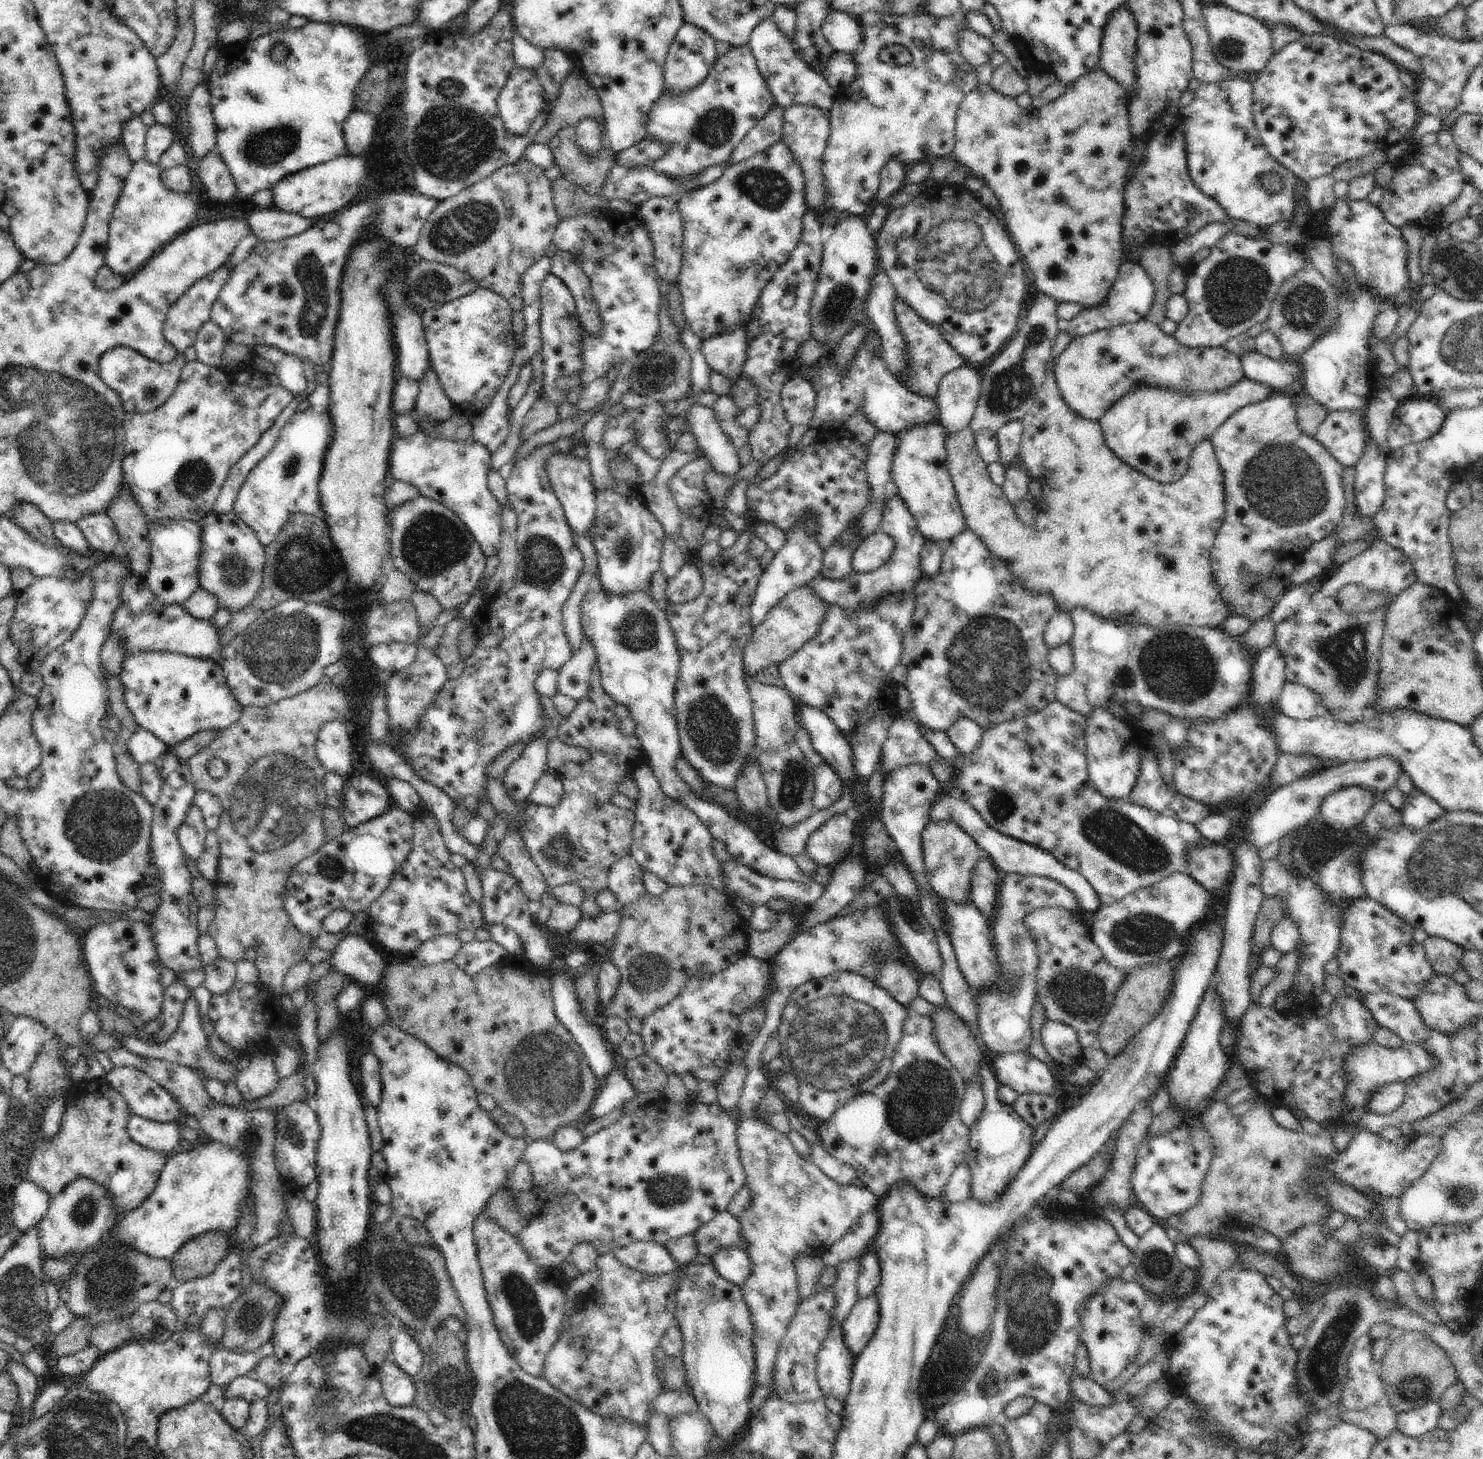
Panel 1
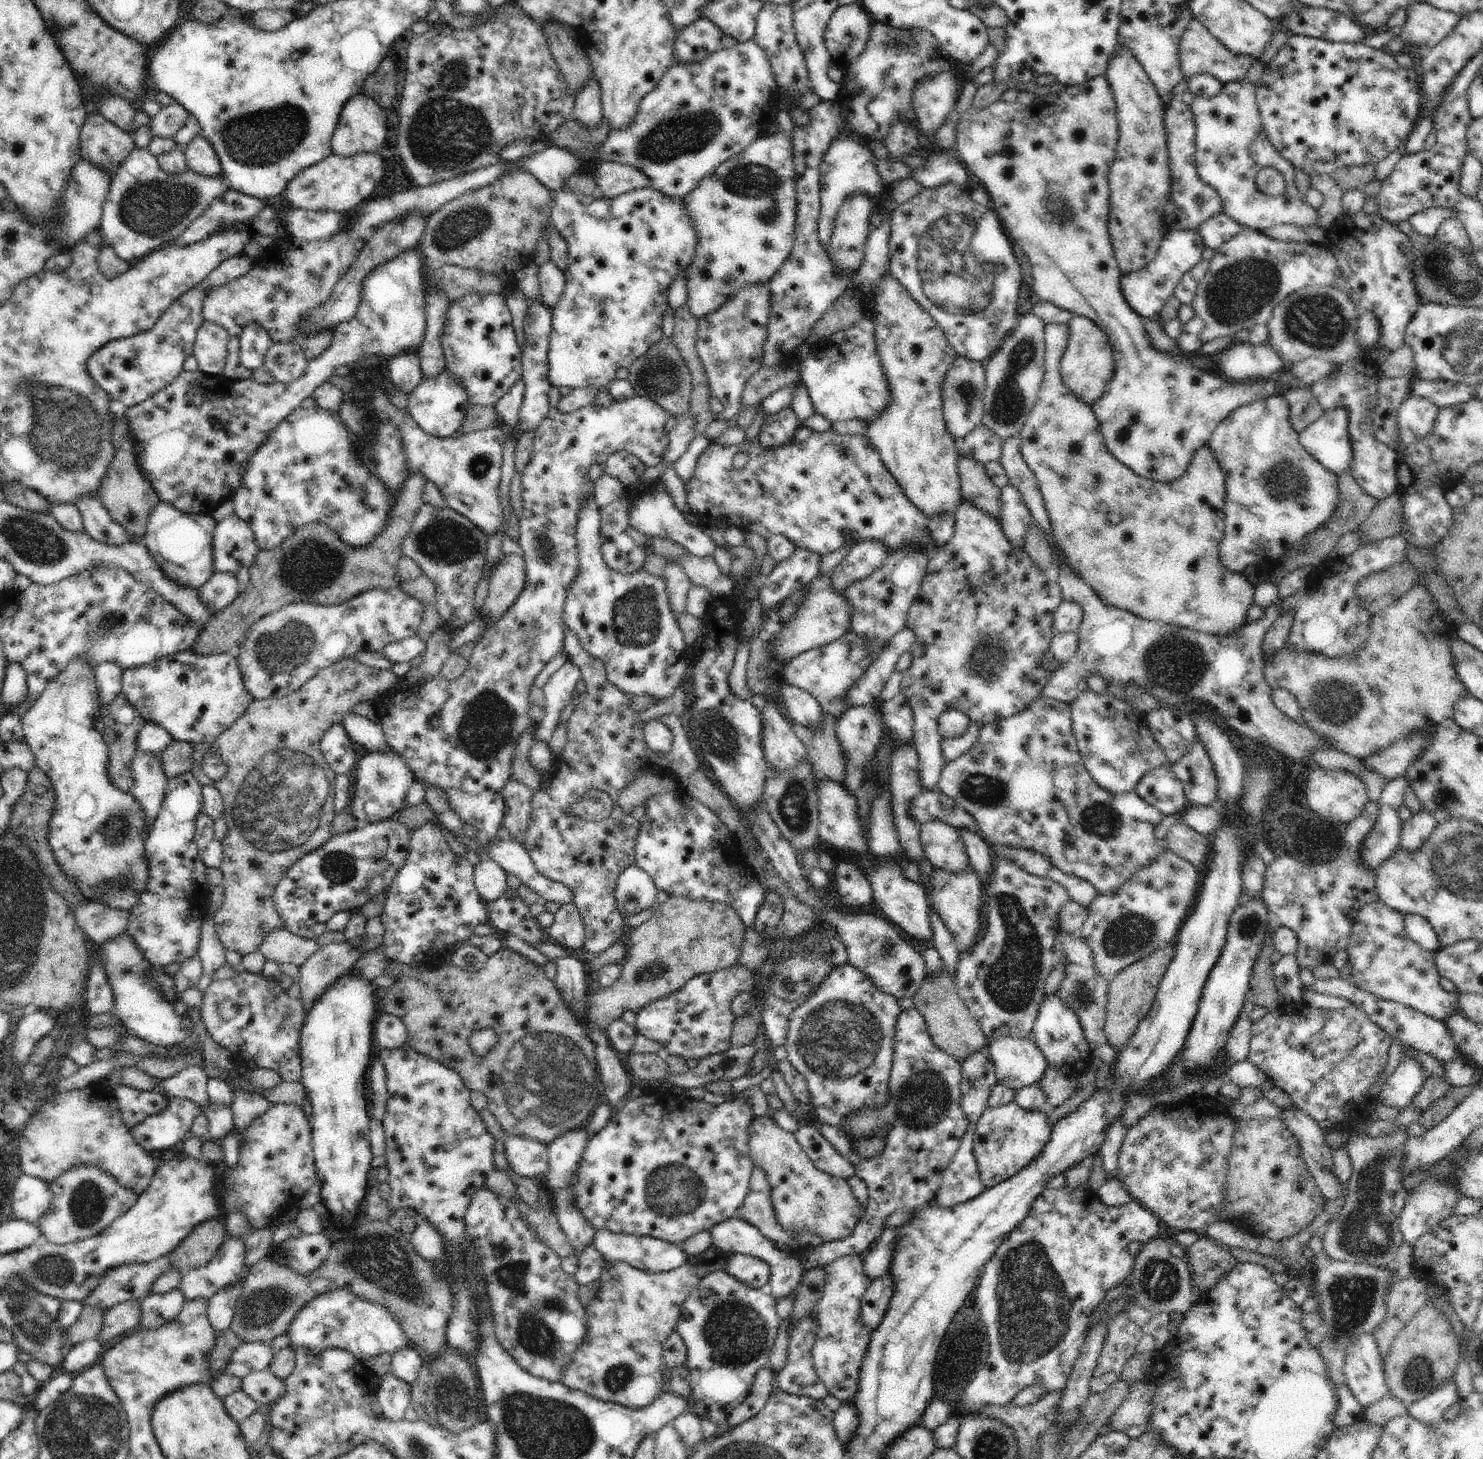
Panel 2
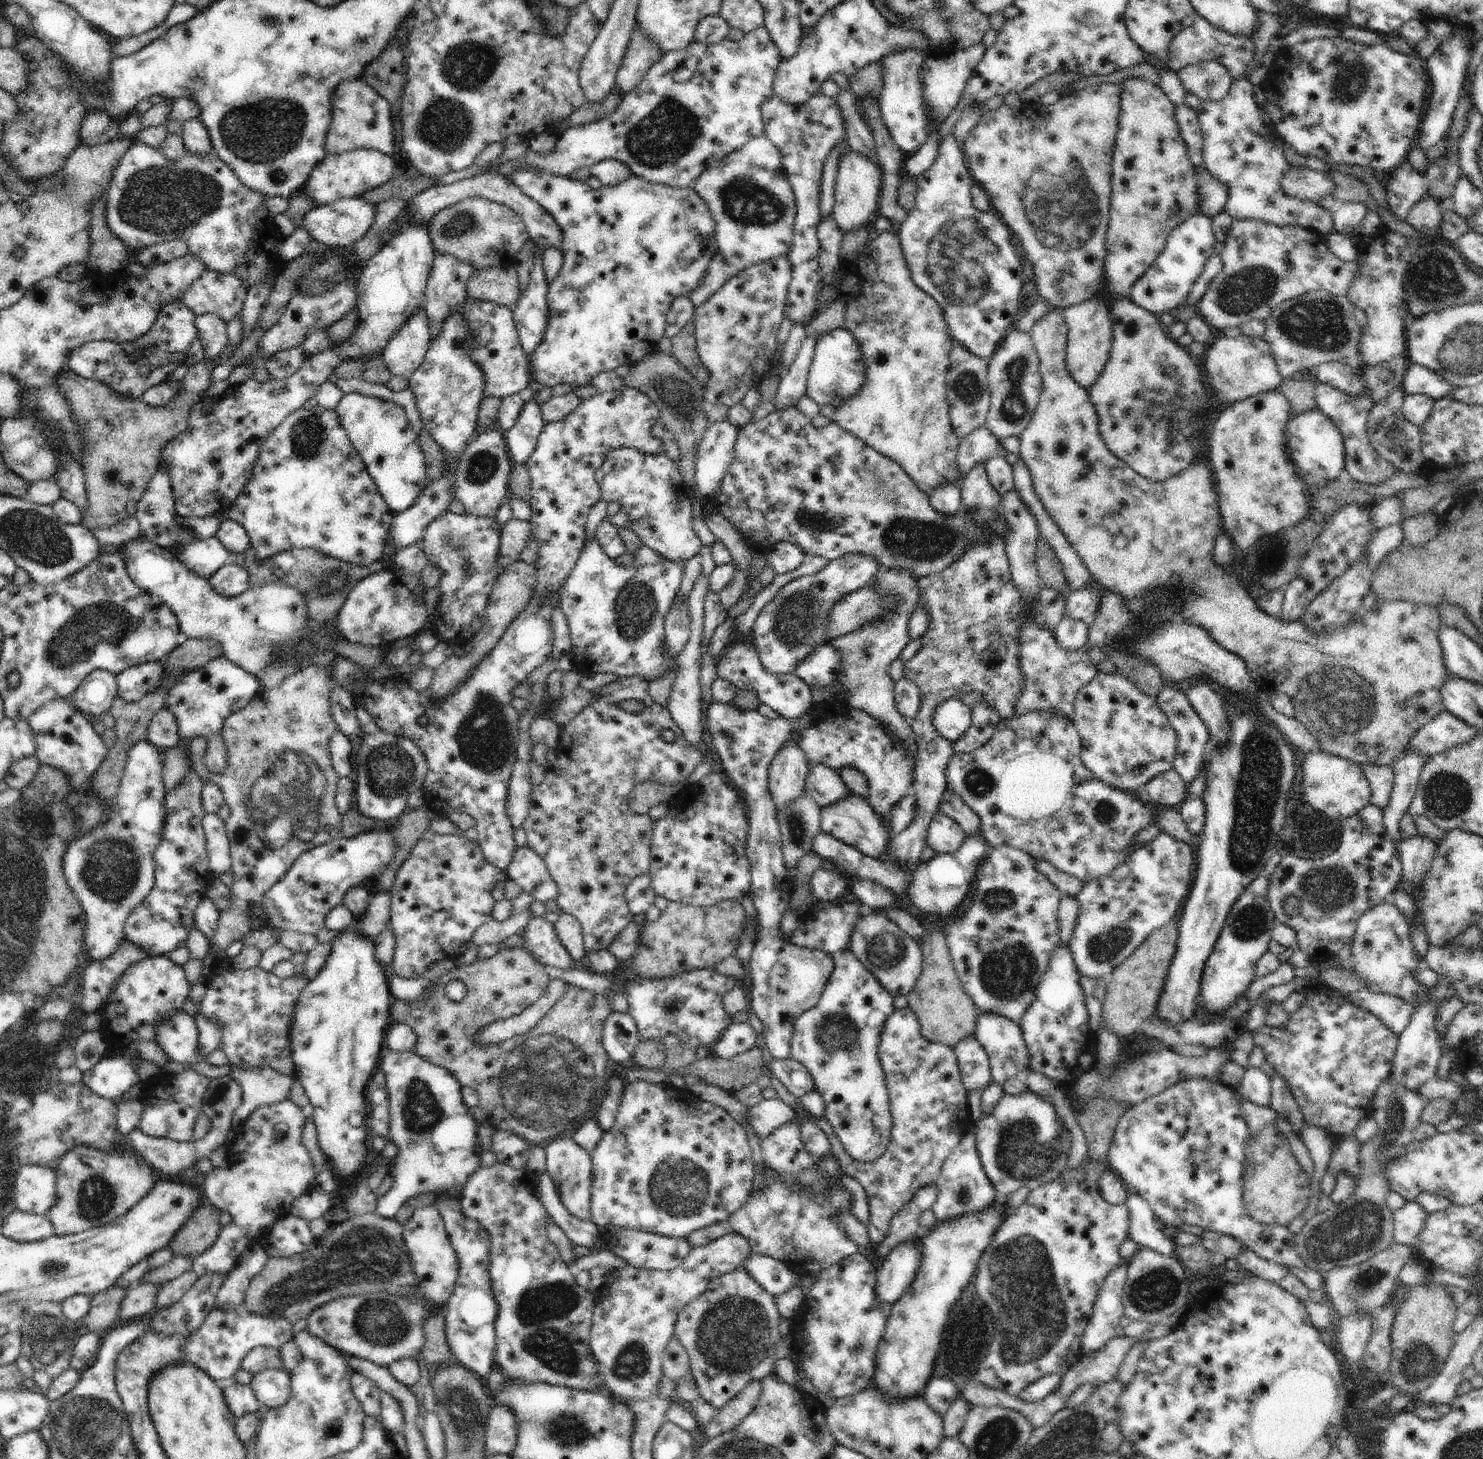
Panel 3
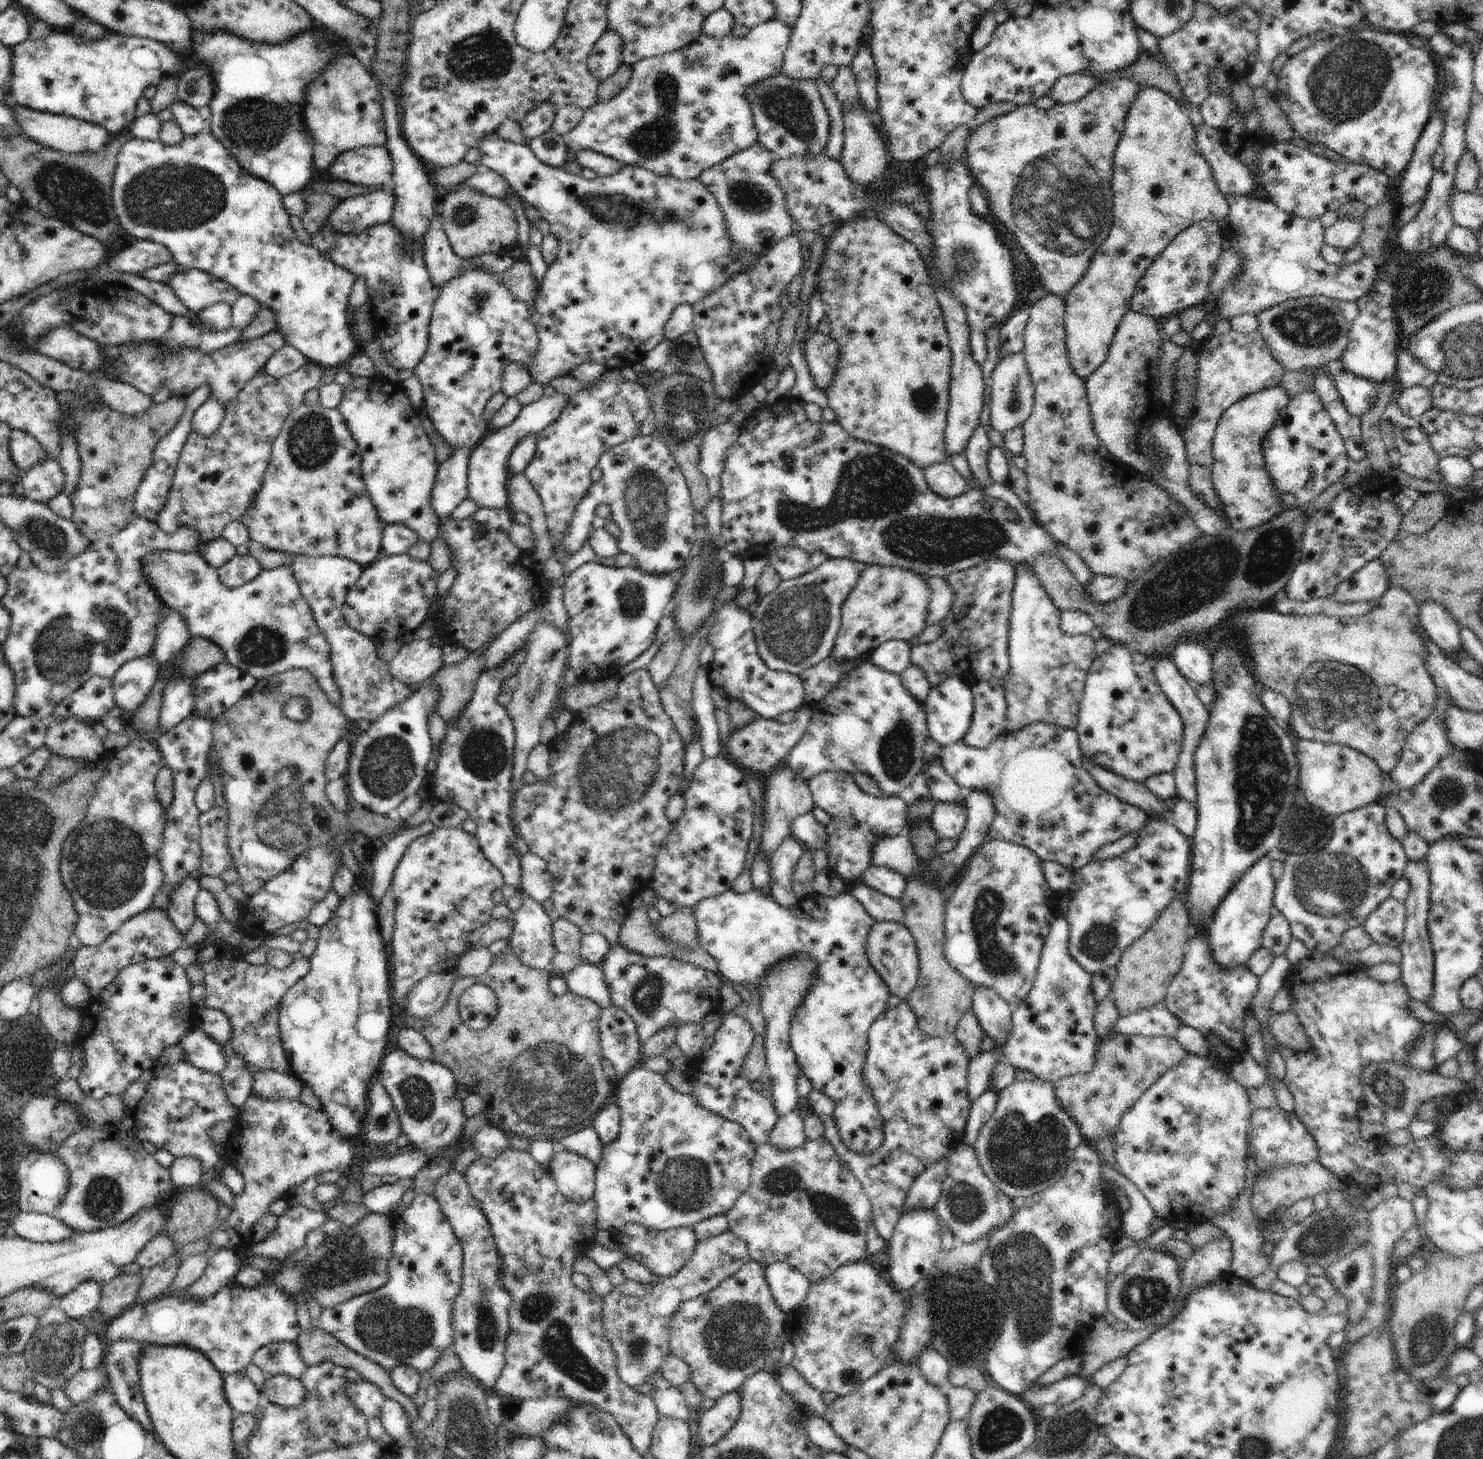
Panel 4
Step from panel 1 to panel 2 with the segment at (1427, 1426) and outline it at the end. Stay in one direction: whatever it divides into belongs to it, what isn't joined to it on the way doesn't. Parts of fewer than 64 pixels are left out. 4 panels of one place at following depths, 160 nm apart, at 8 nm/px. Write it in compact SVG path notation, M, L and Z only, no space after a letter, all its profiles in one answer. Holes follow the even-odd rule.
M1453 1378L1446 1380L1438 1390L1434 1390L1429 1396L1416 1400L1407 1409L1407 1414L1424 1424L1434 1424L1443 1419L1444 1412L1460 1401L1457 1387Z

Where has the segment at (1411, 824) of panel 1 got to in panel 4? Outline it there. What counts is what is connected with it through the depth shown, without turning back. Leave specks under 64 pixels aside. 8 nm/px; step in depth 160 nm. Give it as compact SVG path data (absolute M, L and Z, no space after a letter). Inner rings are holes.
M1425 860L1422 862L1408 862L1404 870L1403 878L1410 880L1410 893L1405 901L1406 918L1404 928L1404 939L1399 947L1401 951L1401 978L1404 986L1408 988L1408 994L1418 1002L1428 1002L1434 994L1434 956L1428 934L1427 921L1430 903L1430 872Z

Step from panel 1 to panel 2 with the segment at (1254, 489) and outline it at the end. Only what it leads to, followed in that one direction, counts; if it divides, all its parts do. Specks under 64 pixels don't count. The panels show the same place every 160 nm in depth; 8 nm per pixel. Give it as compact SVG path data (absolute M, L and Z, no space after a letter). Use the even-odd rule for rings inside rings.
M1270 396L1269 398L1262 398L1262 400L1254 400L1249 404L1233 409L1224 420L1216 426L1210 441L1207 446L1212 450L1220 469L1226 476L1225 490L1226 499L1224 502L1224 522L1225 530L1224 536L1221 538L1220 548L1218 548L1219 563L1224 564L1231 572L1236 574L1244 573L1248 566L1255 566L1258 569L1268 566L1268 562L1275 562L1272 568L1276 566L1280 556L1284 556L1294 544L1299 544L1308 534L1312 534L1314 530L1318 530L1322 524L1326 524L1332 517L1334 508L1338 506L1338 477L1334 472L1328 472L1322 464L1318 463L1316 458L1312 458L1308 450L1300 445L1298 440L1298 433L1295 432L1289 420L1289 405L1283 396Z

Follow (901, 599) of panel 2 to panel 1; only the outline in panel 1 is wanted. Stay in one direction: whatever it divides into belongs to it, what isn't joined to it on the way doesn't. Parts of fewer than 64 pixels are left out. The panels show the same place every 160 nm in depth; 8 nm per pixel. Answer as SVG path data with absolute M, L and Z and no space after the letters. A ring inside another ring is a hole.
M894 494L885 500L880 529L892 536L896 543L890 560L871 573L854 572L839 581L827 579L818 573L807 585L824 603L840 605L847 611L857 609L858 607L867 609L875 607L875 604L888 593L908 592L915 588L923 576L920 555L923 552L925 540L919 533L916 521L909 511L907 504L901 499L899 494Z

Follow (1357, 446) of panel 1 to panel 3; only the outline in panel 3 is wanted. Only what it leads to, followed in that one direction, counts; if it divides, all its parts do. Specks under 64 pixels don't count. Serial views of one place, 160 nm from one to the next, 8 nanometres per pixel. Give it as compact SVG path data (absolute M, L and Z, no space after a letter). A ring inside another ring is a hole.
M1320 409L1304 411L1289 418L1285 430L1287 452L1298 474L1315 490L1335 481L1345 468L1346 449L1340 429Z

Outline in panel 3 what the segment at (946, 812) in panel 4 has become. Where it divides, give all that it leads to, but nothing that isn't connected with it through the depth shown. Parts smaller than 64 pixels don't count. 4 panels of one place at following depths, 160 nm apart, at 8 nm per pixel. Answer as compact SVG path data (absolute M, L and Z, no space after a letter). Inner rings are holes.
M938 811L927 830L927 845L935 850L937 855L954 854L964 840L965 834L960 824L946 816L944 812Z

